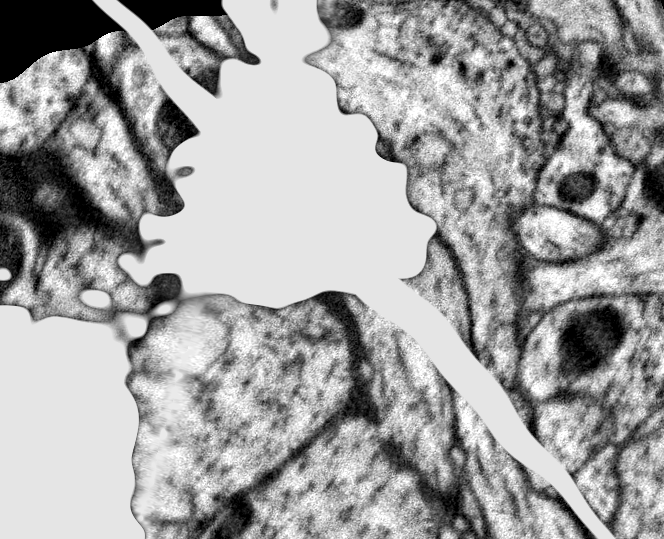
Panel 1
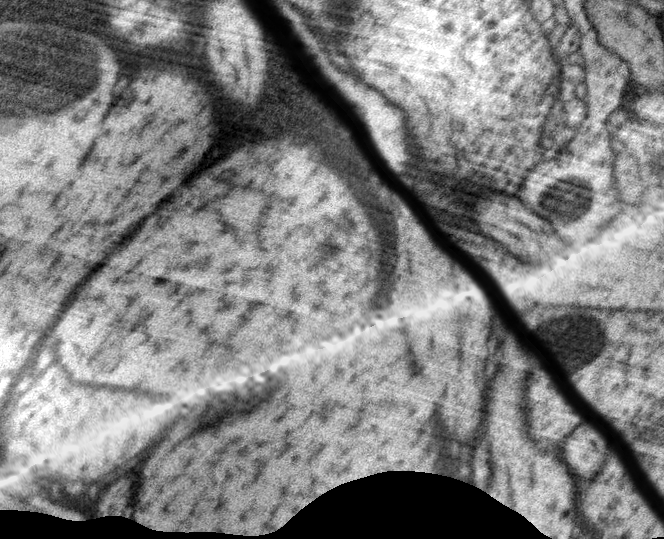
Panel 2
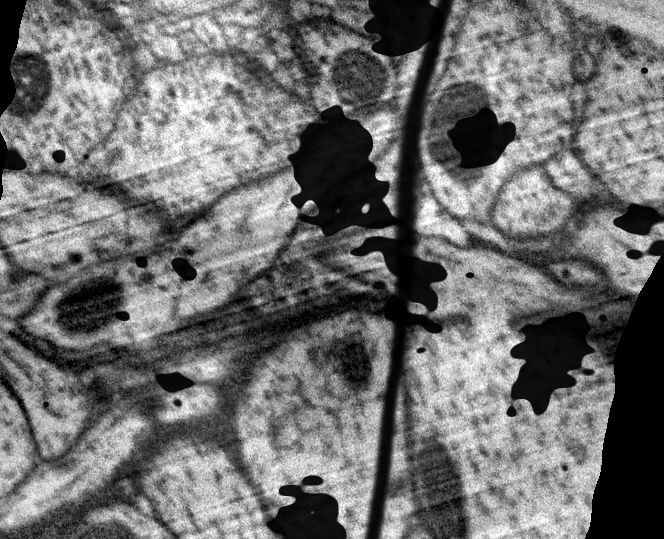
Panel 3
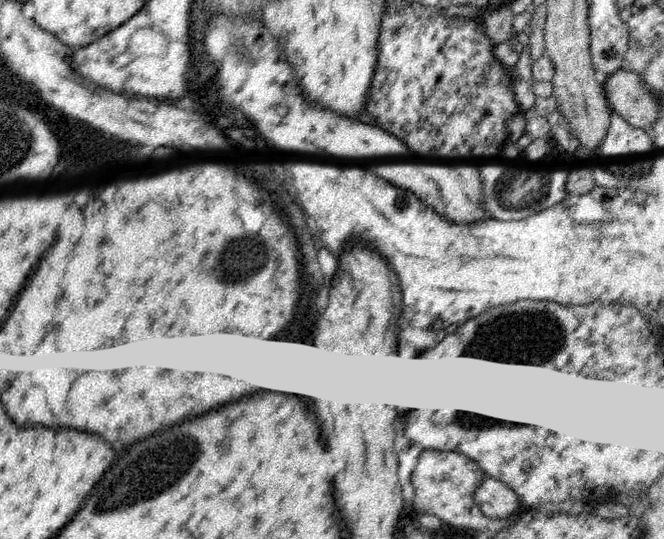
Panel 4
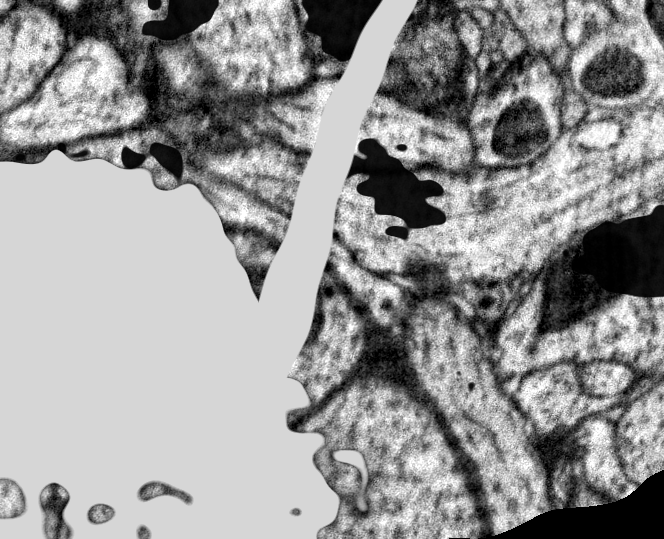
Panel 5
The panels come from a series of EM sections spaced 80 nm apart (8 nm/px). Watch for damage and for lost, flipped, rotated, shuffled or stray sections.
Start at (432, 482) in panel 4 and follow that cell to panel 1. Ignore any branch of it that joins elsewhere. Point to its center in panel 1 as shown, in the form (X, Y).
(569, 431)

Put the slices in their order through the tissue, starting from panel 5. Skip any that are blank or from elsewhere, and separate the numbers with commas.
5, 4, 3, 2, 1

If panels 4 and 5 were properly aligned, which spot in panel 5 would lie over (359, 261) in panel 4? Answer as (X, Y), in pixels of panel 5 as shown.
(412, 254)

